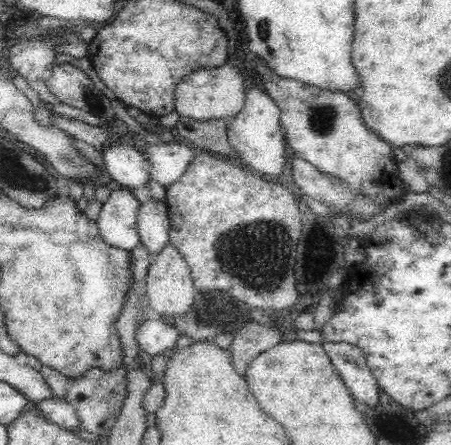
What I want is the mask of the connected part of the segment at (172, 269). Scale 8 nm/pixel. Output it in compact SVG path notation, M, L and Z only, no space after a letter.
M171 242L158 254L149 255L146 280L145 298L149 304L148 311L152 315L177 317L188 312L194 304L195 288L188 263Z

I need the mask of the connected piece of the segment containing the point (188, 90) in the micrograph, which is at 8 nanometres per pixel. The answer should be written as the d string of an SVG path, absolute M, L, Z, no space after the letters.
M228 59L228 62L220 68L198 68L198 70L190 72L176 86L174 92L175 111L180 118L192 118L197 122L232 118L244 106L246 94L244 82L242 74L234 66L232 59Z

